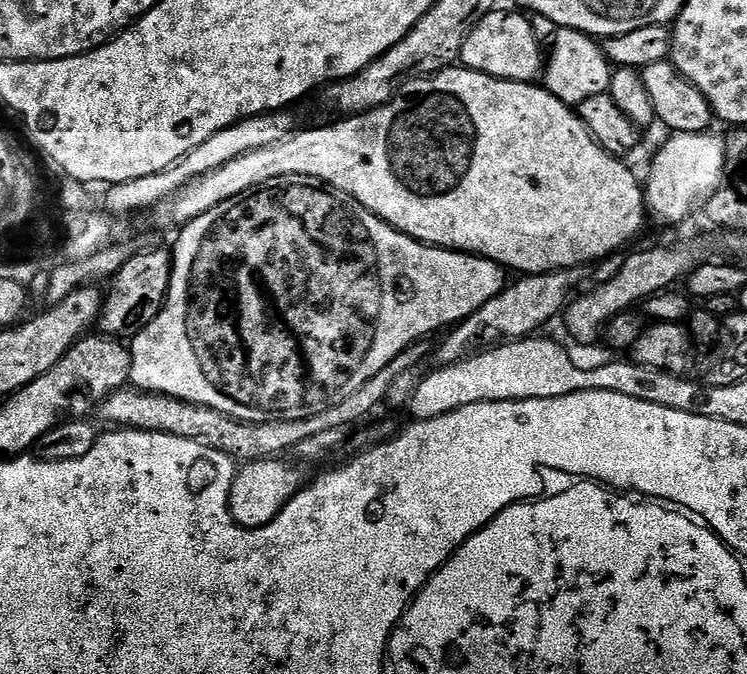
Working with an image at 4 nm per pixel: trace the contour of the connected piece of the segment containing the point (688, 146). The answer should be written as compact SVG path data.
M677 132L656 152L648 184L643 185L647 211L660 224L680 224L696 207L720 191L720 175L726 172L726 144L708 132Z

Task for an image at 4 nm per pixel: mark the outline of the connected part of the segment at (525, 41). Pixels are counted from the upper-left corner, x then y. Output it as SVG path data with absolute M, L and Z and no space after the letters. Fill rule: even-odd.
M511 11L488 12L482 19L477 20L468 32L466 42L462 42L459 63L470 70L499 80L532 82L542 72L542 44L536 39L531 19L523 11Z

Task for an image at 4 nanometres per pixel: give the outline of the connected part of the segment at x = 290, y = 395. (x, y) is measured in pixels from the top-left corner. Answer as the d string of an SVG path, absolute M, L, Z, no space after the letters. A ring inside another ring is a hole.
M309 176L270 178L270 182L262 182L262 186L254 186L214 206L214 210L206 210L206 214L194 218L179 229L177 236L180 237L177 238L176 245L170 248L172 277L164 308L158 318L150 322L150 326L143 328L130 340L131 383L141 392L160 392L163 396L210 406L222 414L246 422L282 422L322 414L322 410L327 410L337 402L342 402L342 398L354 394L354 390L358 390L362 382L374 378L378 370L394 362L394 358L398 358L402 350L406 350L417 340L431 337L431 332L436 332L439 328L451 329L468 316L474 315L482 306L486 306L486 302L500 295L506 287L505 269L493 260L485 260L483 256L474 256L451 248L421 244L413 236L379 220L350 194Z

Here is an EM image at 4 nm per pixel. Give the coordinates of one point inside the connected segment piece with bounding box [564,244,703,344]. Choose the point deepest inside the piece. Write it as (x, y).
(654, 270)

